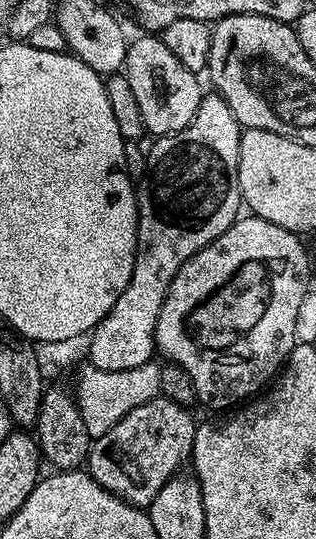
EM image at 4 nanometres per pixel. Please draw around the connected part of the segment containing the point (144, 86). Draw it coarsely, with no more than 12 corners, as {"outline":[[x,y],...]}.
{"outline":[[161,36],[126,46],[146,133],[194,122],[204,90]]}

